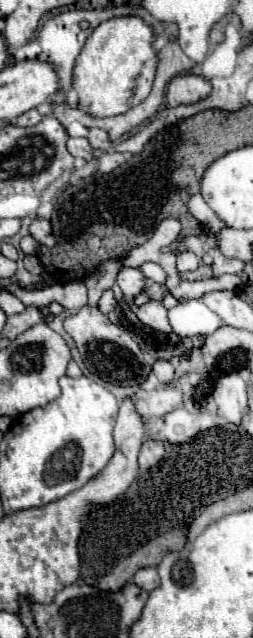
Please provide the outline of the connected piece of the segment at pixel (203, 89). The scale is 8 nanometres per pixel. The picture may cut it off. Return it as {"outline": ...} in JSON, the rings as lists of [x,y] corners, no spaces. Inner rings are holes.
{"outline":[[[178,75],[168,83],[166,89],[166,101],[170,103],[168,107],[176,107],[180,103],[196,103],[204,99],[210,93],[210,89],[210,81],[202,75]]]}

